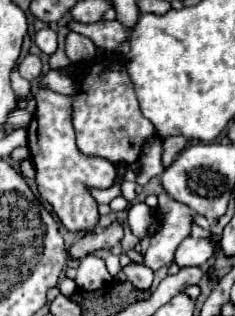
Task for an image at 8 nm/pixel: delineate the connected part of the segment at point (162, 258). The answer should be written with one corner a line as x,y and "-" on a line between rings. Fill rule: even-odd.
166,191
158,195
158,201
160,201
158,209
162,211
164,207
170,207
170,213
162,217
162,231
152,235
150,245
144,253
144,263
152,271
172,263
178,245
182,243
182,239
190,235
190,223
192,223
192,217
186,217
190,209
174,201

